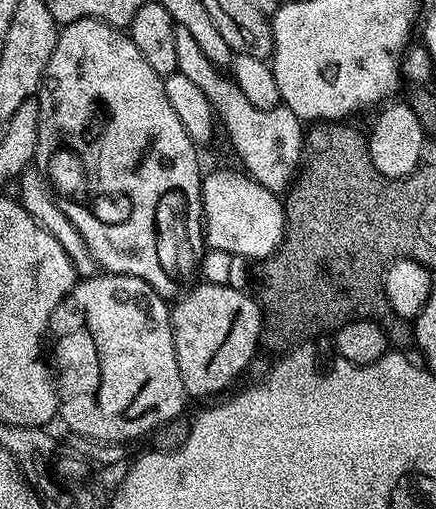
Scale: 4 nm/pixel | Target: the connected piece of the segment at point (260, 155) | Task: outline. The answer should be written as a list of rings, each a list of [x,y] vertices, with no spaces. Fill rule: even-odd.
[[[177,26],[174,32],[175,54],[178,55],[178,72],[186,76],[210,100],[212,111],[216,113],[219,125],[224,125],[232,150],[240,157],[239,165],[248,177],[253,178],[262,188],[280,196],[292,185],[304,156],[305,123],[286,105],[274,108],[254,108],[246,100],[242,88],[221,67],[217,66],[198,48],[198,40]]]

